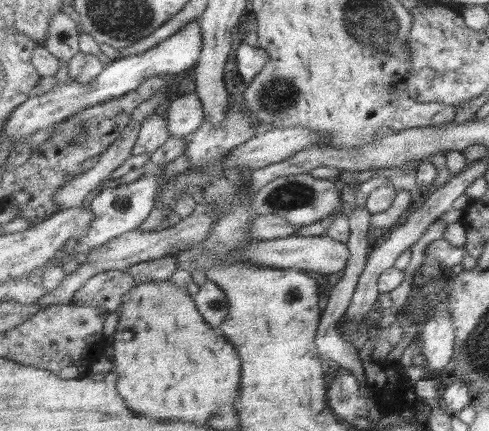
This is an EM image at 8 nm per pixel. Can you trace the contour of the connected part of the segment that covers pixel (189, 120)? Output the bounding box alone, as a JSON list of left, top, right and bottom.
[165,92,206,139]

